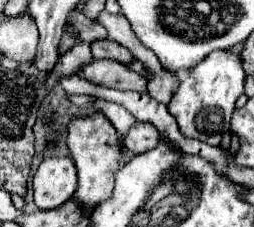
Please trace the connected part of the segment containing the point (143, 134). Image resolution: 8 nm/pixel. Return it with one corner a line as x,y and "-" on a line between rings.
135,123
121,139
123,155
139,155
153,149
159,143
159,131
151,123

